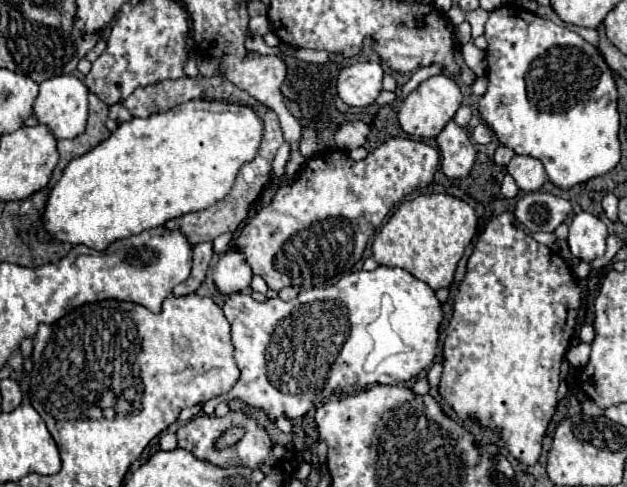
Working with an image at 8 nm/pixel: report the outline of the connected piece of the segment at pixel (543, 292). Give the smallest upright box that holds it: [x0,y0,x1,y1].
[438,214,580,466]

